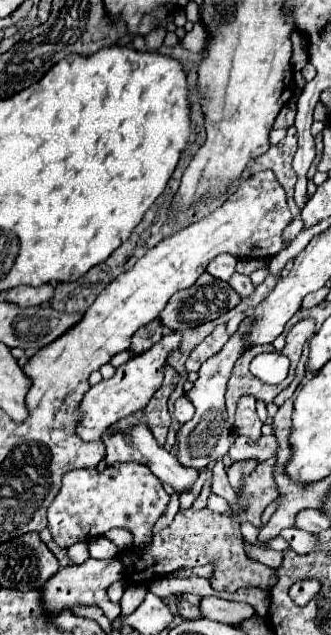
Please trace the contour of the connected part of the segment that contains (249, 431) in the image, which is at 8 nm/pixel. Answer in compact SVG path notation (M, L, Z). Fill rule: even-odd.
M246 395L246 397L240 399L234 427L236 427L238 435L246 435L246 437L250 437L252 441L258 441L258 439L262 437L262 433L260 433L262 421L260 421L258 415L256 415L256 399L254 399L254 397Z

